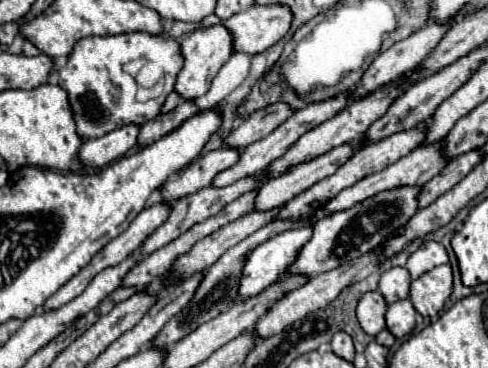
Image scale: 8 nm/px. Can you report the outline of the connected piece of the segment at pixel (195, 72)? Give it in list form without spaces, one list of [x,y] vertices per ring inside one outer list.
[[[207,27],[207,29],[197,29],[191,35],[181,39],[181,55],[183,55],[183,69],[177,75],[175,81],[175,93],[179,93],[185,101],[195,101],[201,95],[207,93],[213,77],[217,71],[227,63],[227,59],[233,55],[233,41],[231,35],[225,27]]]

